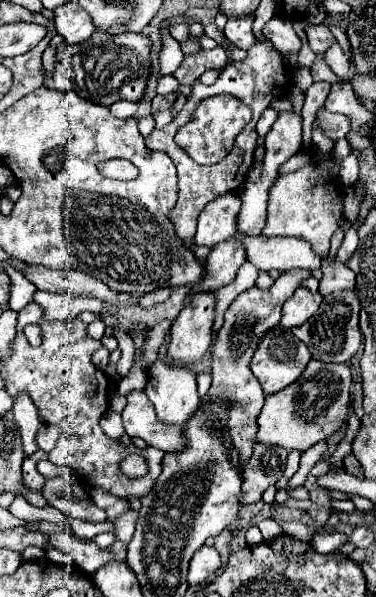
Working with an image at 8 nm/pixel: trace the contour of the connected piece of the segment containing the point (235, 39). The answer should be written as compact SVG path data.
M247 16L247 18L231 18L225 26L225 36L241 50L249 50L257 40L251 32L251 26L253 26L253 18Z

